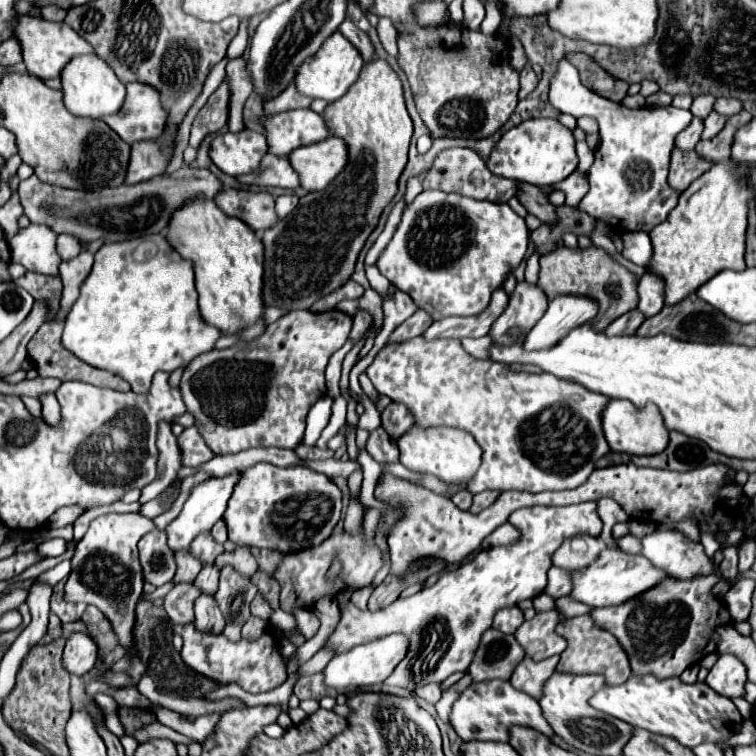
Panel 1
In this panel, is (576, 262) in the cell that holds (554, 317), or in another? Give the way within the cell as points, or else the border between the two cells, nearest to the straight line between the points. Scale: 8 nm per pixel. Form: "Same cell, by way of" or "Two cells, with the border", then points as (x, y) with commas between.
Two cells, with the border (548, 301), (562, 295), (586, 296), (593, 299), (598, 304), (598, 312), (590, 323)

